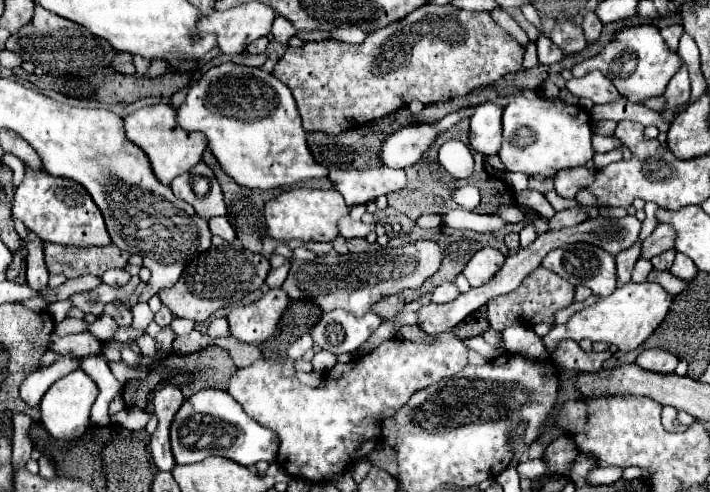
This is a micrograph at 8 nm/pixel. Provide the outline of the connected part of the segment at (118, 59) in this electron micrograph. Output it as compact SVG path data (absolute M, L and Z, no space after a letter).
M116 53L114 61L112 61L112 67L114 67L118 73L124 73L124 75L134 75L132 55L128 55L128 53Z

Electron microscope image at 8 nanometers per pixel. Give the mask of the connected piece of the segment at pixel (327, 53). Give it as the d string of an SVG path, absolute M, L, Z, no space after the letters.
M422 5L400 21L368 33L364 43L350 45L334 39L310 41L304 47L288 47L276 63L272 75L290 87L304 131L324 131L338 135L340 131L366 125L394 109L408 105L412 99L432 105L454 97L468 95L474 89L486 87L506 73L522 69L524 47L520 47L502 27L498 27L486 11L464 11L452 5Z

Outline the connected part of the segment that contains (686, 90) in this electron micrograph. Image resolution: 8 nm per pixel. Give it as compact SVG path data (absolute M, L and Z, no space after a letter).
M682 63L682 67L678 69L678 73L670 79L666 91L664 91L664 97L666 97L666 107L664 109L672 109L672 107L678 107L682 103L688 101L690 97L690 73L688 73L688 65Z

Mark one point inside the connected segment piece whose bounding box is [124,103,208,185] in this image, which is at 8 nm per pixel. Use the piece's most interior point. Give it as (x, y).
(171, 151)

